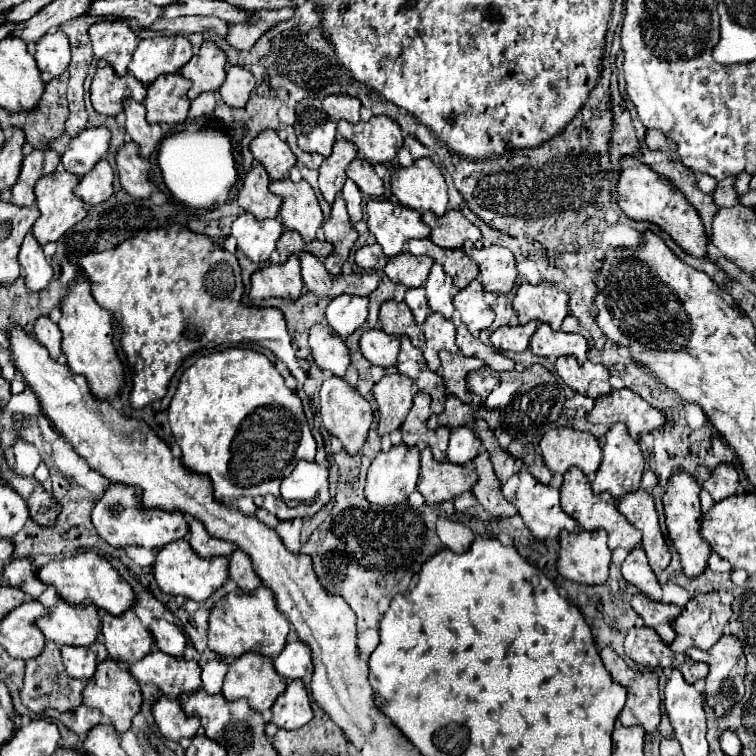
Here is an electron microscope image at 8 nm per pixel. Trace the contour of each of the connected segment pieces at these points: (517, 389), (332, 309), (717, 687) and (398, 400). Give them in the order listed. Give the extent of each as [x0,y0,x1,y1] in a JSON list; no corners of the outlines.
[[466,364,566,446],[326,296,368,338],[686,636,746,706],[372,374,414,436]]

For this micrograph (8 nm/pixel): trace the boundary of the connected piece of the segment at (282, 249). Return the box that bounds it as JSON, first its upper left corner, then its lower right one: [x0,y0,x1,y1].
[276,230,304,262]

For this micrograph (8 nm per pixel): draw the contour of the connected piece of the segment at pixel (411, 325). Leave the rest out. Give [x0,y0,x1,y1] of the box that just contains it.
[380,300,424,348]

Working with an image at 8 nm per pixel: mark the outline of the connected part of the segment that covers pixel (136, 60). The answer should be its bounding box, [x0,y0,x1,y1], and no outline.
[128,36,192,86]

